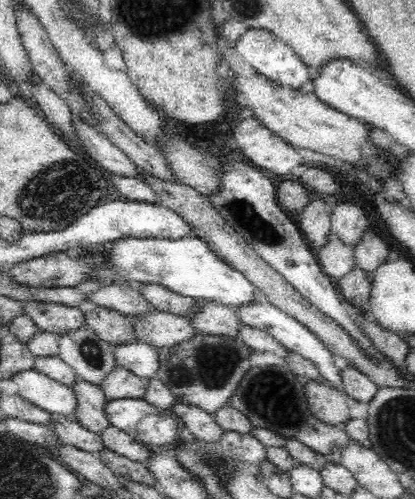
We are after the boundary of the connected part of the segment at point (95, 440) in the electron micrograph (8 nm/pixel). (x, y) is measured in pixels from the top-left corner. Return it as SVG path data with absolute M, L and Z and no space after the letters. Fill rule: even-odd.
M64 416L58 417L58 419L52 419L49 424L60 438L62 444L96 455L105 451L105 445L101 435L89 429L84 429L77 421L63 419Z

